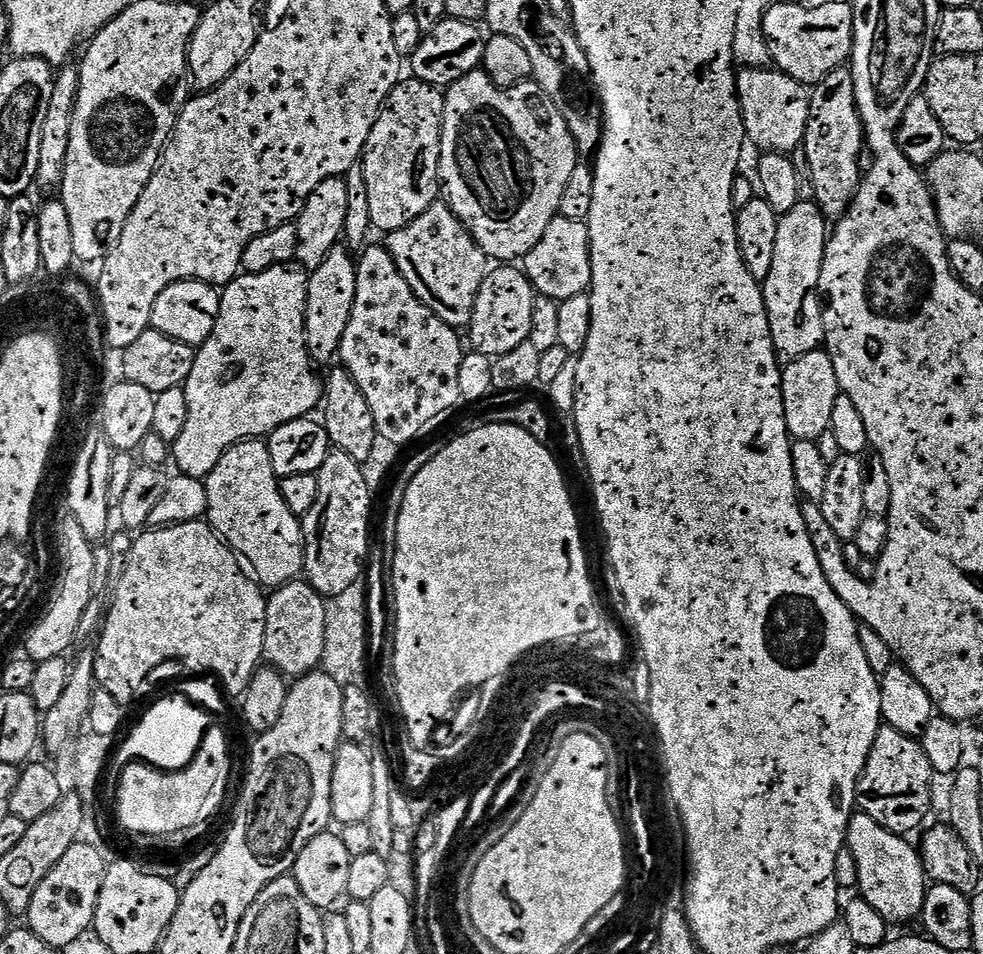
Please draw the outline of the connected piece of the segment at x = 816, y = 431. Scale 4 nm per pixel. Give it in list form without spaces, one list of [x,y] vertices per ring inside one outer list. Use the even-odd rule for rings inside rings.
[[[817,350],[787,361],[782,368],[782,402],[789,437],[792,440],[817,441],[830,429],[834,402],[838,402],[841,394],[838,374],[834,374],[834,362],[830,362],[827,351]]]

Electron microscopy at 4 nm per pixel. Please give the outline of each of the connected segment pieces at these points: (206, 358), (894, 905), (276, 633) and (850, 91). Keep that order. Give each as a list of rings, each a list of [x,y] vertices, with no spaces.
[[[293,262],[282,266],[274,266],[274,270],[262,270],[262,274],[241,274],[235,280],[223,285],[220,292],[220,309],[218,310],[218,318],[214,322],[214,330],[210,334],[210,338],[206,338],[206,342],[196,348],[194,370],[190,370],[190,378],[185,380],[182,385],[186,394],[186,402],[190,405],[190,414],[186,418],[186,426],[182,429],[182,435],[177,438],[176,443],[171,445],[170,448],[171,459],[174,464],[176,460],[177,466],[180,467],[177,468],[179,475],[193,476],[196,480],[204,480],[212,473],[214,466],[218,466],[222,454],[226,454],[226,450],[230,450],[235,444],[253,438],[266,438],[271,432],[278,430],[278,426],[286,426],[286,422],[311,417],[315,413],[312,411],[315,408],[317,411],[321,407],[322,380],[321,377],[316,377],[317,369],[313,365],[311,356],[308,355],[306,330],[304,329],[308,277],[309,273],[301,268],[299,264]]]
[[[863,814],[853,815],[848,827],[846,846],[854,854],[854,862],[858,862],[859,895],[866,902],[870,902],[870,906],[874,906],[874,910],[878,910],[878,914],[882,914],[882,918],[890,926],[908,924],[915,916],[917,919],[923,913],[924,899],[930,887],[930,881],[924,875],[924,863],[920,861],[919,851],[913,845],[911,848],[904,840],[907,839],[903,835],[878,826],[874,818]]]
[[[300,578],[275,589],[268,596],[263,659],[285,677],[299,678],[321,667],[326,650],[325,601],[325,597]]]
[[[851,67],[835,68],[822,82],[814,85],[810,92],[809,118],[802,141],[802,155],[806,162],[810,162],[810,174],[816,195],[815,203],[820,205],[825,217],[839,218],[848,211],[848,205],[856,197],[856,188],[860,185],[862,164],[860,168],[860,155],[865,155],[864,127],[858,114],[856,95],[854,94],[854,78]]]

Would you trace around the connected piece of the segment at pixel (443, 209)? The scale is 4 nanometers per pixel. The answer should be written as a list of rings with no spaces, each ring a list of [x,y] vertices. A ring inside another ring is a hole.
[[[447,203],[431,204],[402,230],[387,233],[386,240],[388,253],[394,258],[402,278],[410,282],[417,294],[428,291],[427,299],[434,314],[452,328],[467,329],[472,322],[478,290],[490,271],[490,260]]]

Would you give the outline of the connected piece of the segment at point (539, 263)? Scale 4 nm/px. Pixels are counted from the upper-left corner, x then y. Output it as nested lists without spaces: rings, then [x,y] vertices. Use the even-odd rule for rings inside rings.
[[[556,215],[546,226],[546,234],[538,238],[538,246],[522,258],[522,271],[540,296],[561,302],[574,295],[587,293],[592,286],[590,230],[585,222]]]

